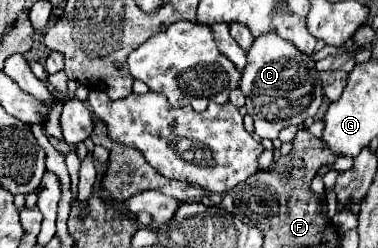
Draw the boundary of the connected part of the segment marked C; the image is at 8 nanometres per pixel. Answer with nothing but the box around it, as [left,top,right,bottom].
[240,32,322,138]

